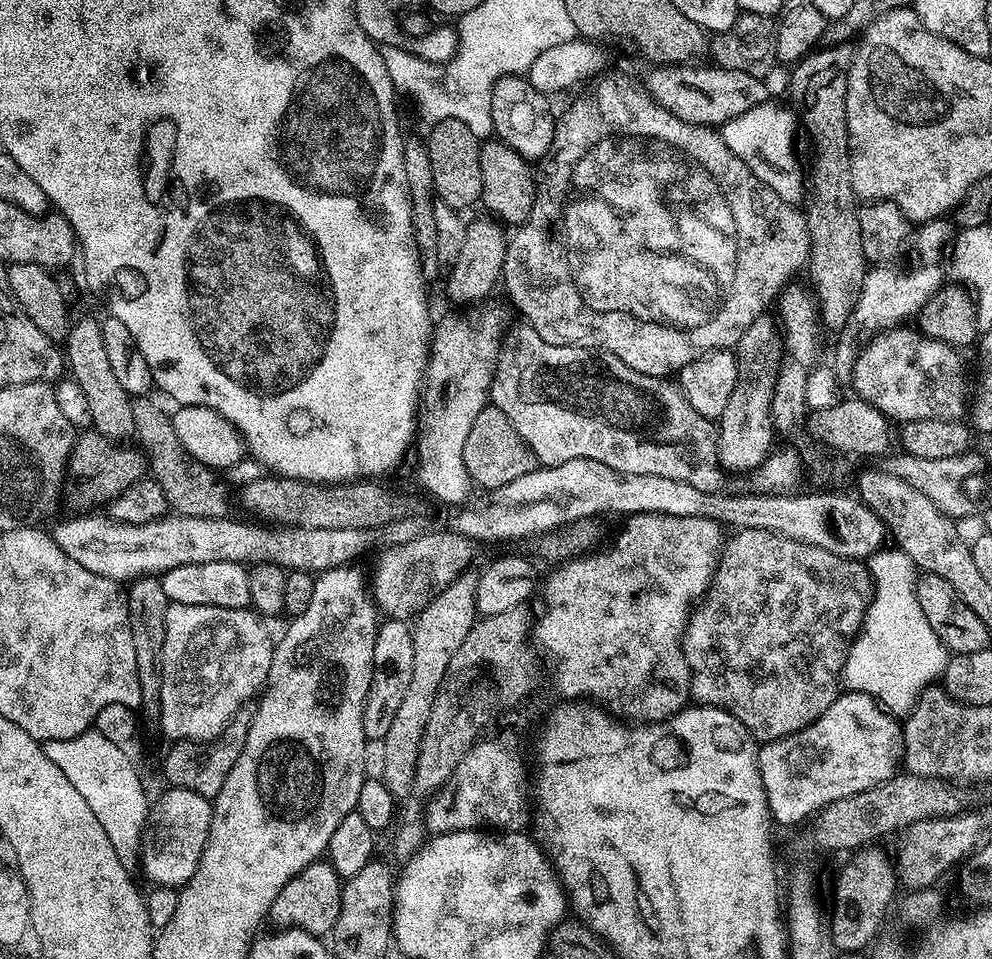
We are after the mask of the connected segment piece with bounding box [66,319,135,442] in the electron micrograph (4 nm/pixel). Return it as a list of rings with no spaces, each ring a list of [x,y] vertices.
[[[80,320],[68,329],[66,341],[66,364],[72,367],[71,379],[82,386],[82,394],[86,394],[86,406],[90,406],[91,427],[113,442],[128,442],[135,437],[132,401],[133,397],[118,383],[114,370],[110,366],[110,358],[106,355],[106,342],[102,342],[101,321]]]

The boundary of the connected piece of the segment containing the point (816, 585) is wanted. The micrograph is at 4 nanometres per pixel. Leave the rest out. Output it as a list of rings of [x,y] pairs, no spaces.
[[[741,528],[735,533],[732,541],[723,545],[710,579],[708,601],[704,604],[704,613],[687,621],[682,633],[682,649],[684,661],[688,664],[690,677],[690,696],[697,705],[709,708],[720,708],[728,712],[751,734],[757,742],[781,740],[783,736],[794,734],[806,726],[810,726],[836,701],[842,692],[842,673],[848,651],[852,649],[852,642],[860,635],[864,627],[864,616],[868,613],[868,606],[872,603],[872,575],[859,559],[839,556],[830,550],[822,550],[822,546],[806,544],[789,536],[780,535],[771,530],[757,528]]]

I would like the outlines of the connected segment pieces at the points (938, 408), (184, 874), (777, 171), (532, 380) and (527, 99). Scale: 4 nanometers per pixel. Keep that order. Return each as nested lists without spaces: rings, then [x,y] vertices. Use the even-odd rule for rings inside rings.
[[[895,326],[875,333],[875,335],[869,339],[872,341],[870,341],[864,349],[861,347],[859,351],[855,353],[854,363],[851,365],[851,367],[853,366],[852,384],[856,387],[855,395],[859,397],[859,399],[865,400],[870,406],[878,409],[882,415],[887,416],[889,421],[892,422],[903,422],[905,420],[960,420],[961,417],[963,417],[963,412],[965,415],[966,409],[970,404],[970,388],[968,392],[968,380],[964,377],[964,360],[956,353],[959,351],[951,344],[924,335],[923,332],[917,330],[915,327],[912,327],[913,329],[904,327],[908,326]]]
[[[165,787],[165,792],[160,797],[151,801],[148,809],[148,818],[144,825],[144,834],[140,841],[138,860],[144,864],[144,872],[156,886],[179,889],[191,876],[198,866],[198,862],[204,853],[204,847],[208,845],[208,835],[212,829],[212,805],[213,801],[202,794],[194,794],[194,790],[185,788]]]
[[[765,102],[754,106],[754,110],[738,114],[732,120],[727,120],[722,126],[722,135],[726,146],[734,150],[734,154],[743,162],[768,187],[778,194],[788,204],[799,205],[806,196],[806,172],[800,169],[800,160],[796,157],[796,128],[798,132],[798,120],[794,115],[793,109],[779,108],[773,102]]]
[[[537,339],[537,340],[536,340],[536,341],[535,341],[535,343],[536,343],[536,349],[534,349],[534,350],[533,350],[533,352],[520,352],[520,353],[518,353],[518,354],[517,354],[517,356],[516,356],[516,360],[517,360],[517,362],[518,362],[518,363],[520,363],[520,365],[518,365],[518,366],[517,366],[517,368],[516,368],[516,388],[515,388],[515,386],[514,386],[514,385],[512,385],[512,384],[500,384],[500,383],[497,383],[497,384],[496,384],[496,385],[495,385],[495,388],[494,388],[494,392],[495,392],[495,395],[496,395],[496,392],[497,392],[497,394],[498,394],[498,395],[500,395],[500,397],[498,397],[498,398],[497,398],[497,400],[496,400],[496,397],[495,397],[495,400],[494,400],[494,404],[495,404],[495,407],[498,407],[498,408],[503,408],[503,410],[504,410],[504,413],[505,413],[505,414],[506,414],[506,418],[507,418],[507,419],[508,419],[508,420],[509,420],[509,422],[510,422],[510,423],[511,423],[511,424],[512,424],[512,425],[513,425],[513,426],[514,426],[514,430],[518,430],[518,434],[522,434],[522,438],[523,438],[523,439],[524,439],[524,441],[525,441],[525,442],[526,442],[526,446],[530,446],[530,450],[531,450],[531,451],[532,451],[532,452],[533,452],[533,453],[534,453],[534,454],[535,454],[535,455],[536,455],[536,459],[537,459],[537,461],[539,461],[539,463],[540,463],[540,464],[541,464],[541,465],[544,465],[544,466],[547,466],[547,465],[550,465],[550,464],[561,464],[561,463],[562,463],[562,462],[570,462],[570,461],[571,461],[571,460],[573,460],[573,459],[574,459],[574,458],[590,458],[590,459],[591,459],[591,460],[593,460],[593,461],[594,461],[594,462],[602,462],[602,463],[603,463],[603,464],[605,464],[605,465],[606,465],[606,466],[610,466],[610,467],[611,467],[611,468],[613,468],[613,469],[614,469],[614,470],[618,470],[618,471],[619,471],[619,472],[625,472],[625,474],[658,474],[658,478],[674,478],[674,482],[686,482],[686,486],[694,486],[694,490],[702,490],[702,491],[703,491],[703,492],[718,492],[718,491],[721,491],[721,489],[723,489],[723,488],[724,488],[724,487],[725,487],[725,486],[724,486],[724,485],[723,485],[723,484],[724,484],[724,472],[725,472],[725,469],[724,469],[724,468],[723,468],[723,467],[722,467],[722,456],[721,456],[721,453],[720,453],[720,452],[719,452],[719,451],[718,451],[718,428],[717,428],[717,425],[716,425],[716,424],[715,424],[715,423],[713,423],[713,421],[711,421],[711,420],[708,420],[708,419],[707,419],[707,418],[706,418],[706,417],[704,417],[704,416],[703,416],[703,415],[702,415],[702,414],[698,414],[698,410],[694,410],[694,406],[690,406],[690,405],[689,405],[689,404],[688,404],[688,403],[687,403],[687,402],[686,402],[686,398],[685,398],[685,397],[684,397],[684,392],[683,392],[683,390],[681,390],[681,388],[680,388],[680,385],[679,385],[679,383],[676,383],[676,382],[673,382],[673,381],[672,381],[672,380],[671,380],[671,379],[668,379],[668,378],[665,378],[665,377],[662,377],[662,376],[651,376],[651,375],[650,375],[650,374],[642,374],[642,373],[639,373],[639,372],[638,372],[638,370],[634,370],[634,369],[631,369],[631,368],[630,368],[630,366],[628,366],[628,365],[627,365],[627,364],[626,364],[626,362],[624,362],[624,361],[623,361],[623,360],[621,360],[621,359],[620,359],[620,358],[619,358],[619,357],[616,357],[616,356],[615,356],[615,355],[614,355],[614,354],[610,354],[610,353],[609,353],[609,352],[602,352],[602,351],[599,351],[599,350],[593,350],[593,349],[591,349],[591,348],[575,348],[575,347],[574,347],[574,346],[573,346],[573,344],[566,344],[566,345],[563,345],[563,346],[557,346],[557,345],[555,345],[555,344],[547,344],[547,343],[546,343],[546,342],[545,342],[545,341],[544,341],[544,340],[541,340],[541,339]],[[516,392],[517,392],[517,394],[518,394],[518,395],[520,395],[520,396],[524,396],[524,395],[526,395],[526,394],[527,394],[527,392],[528,392],[528,396],[529,396],[529,400],[528,400],[528,401],[524,401],[524,400],[512,400],[512,399],[514,399],[514,398],[515,398],[515,396],[516,396]]]
[[[523,75],[503,76],[492,88],[490,98],[490,114],[492,115],[492,131],[499,139],[508,144],[522,158],[529,162],[543,161],[550,150],[550,142],[554,138],[557,117],[552,116],[552,108],[548,105],[549,97],[539,92]]]

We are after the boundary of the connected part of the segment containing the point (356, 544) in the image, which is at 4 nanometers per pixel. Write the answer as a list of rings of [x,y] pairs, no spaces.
[[[78,514],[74,520],[58,525],[54,531],[56,545],[74,558],[78,566],[86,566],[86,570],[117,582],[156,578],[178,566],[202,562],[226,562],[229,566],[276,564],[285,570],[319,574],[329,568],[351,565],[351,560],[358,559],[371,544],[379,542],[381,534],[370,528],[314,530],[177,514],[165,514],[159,520],[130,525],[108,514],[92,515],[96,514]]]

